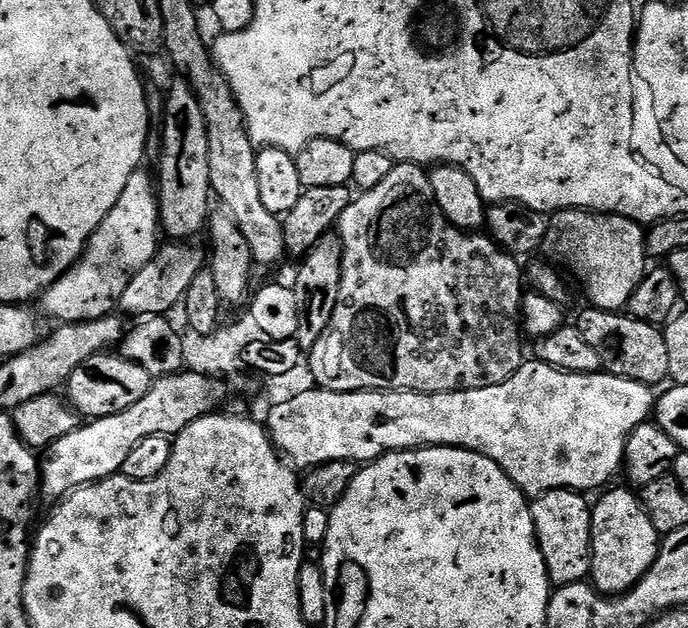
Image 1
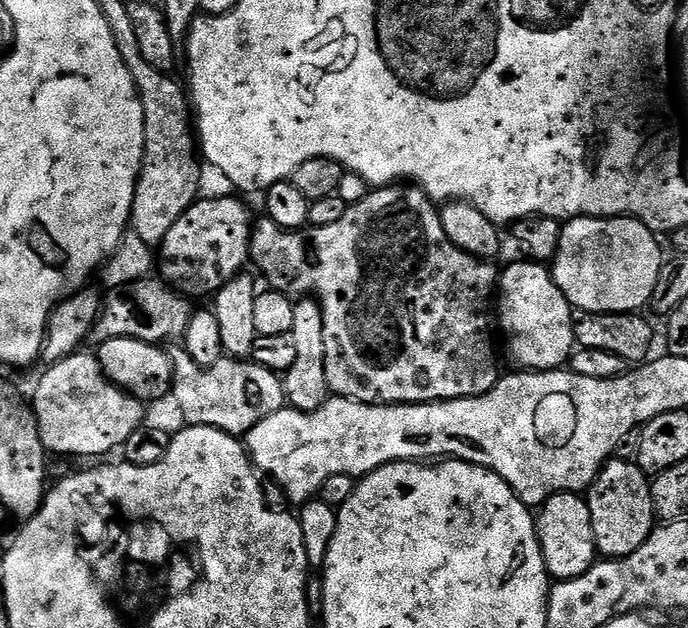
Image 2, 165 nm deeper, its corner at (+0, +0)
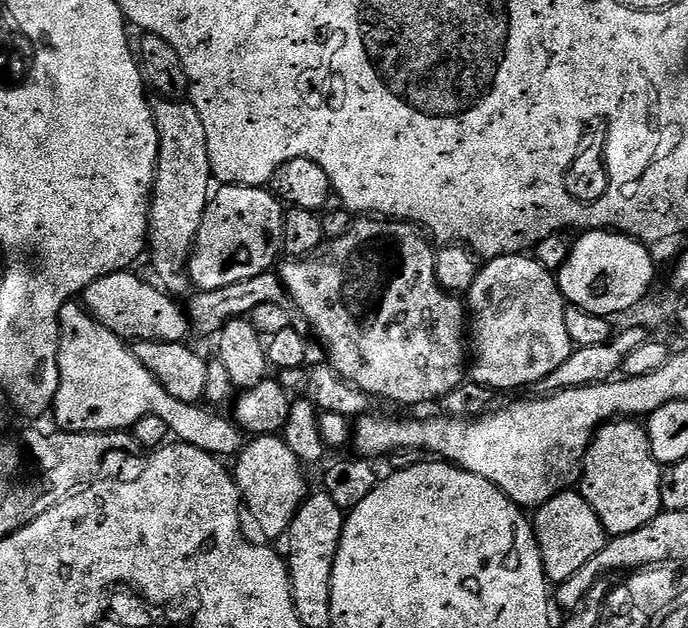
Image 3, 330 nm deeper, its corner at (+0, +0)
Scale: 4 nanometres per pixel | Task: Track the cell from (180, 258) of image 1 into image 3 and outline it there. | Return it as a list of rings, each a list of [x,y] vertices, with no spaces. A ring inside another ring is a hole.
[[[230,184],[219,190],[220,193],[217,191],[209,199],[188,263],[193,285],[201,292],[222,290],[222,286],[258,278],[258,274],[269,271],[281,259],[280,252],[284,248],[286,208],[267,187],[246,188],[243,184]]]

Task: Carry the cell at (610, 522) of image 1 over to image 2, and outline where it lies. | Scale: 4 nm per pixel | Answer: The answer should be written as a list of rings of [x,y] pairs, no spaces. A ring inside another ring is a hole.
[[[609,459],[586,492],[597,553],[610,560],[634,554],[634,550],[647,542],[658,524],[649,473],[643,472],[631,459],[616,459]]]

